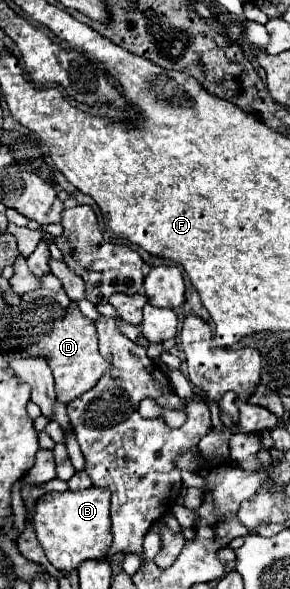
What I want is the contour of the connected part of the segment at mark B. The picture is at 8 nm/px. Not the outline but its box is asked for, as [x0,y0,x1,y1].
[33,487,111,573]

